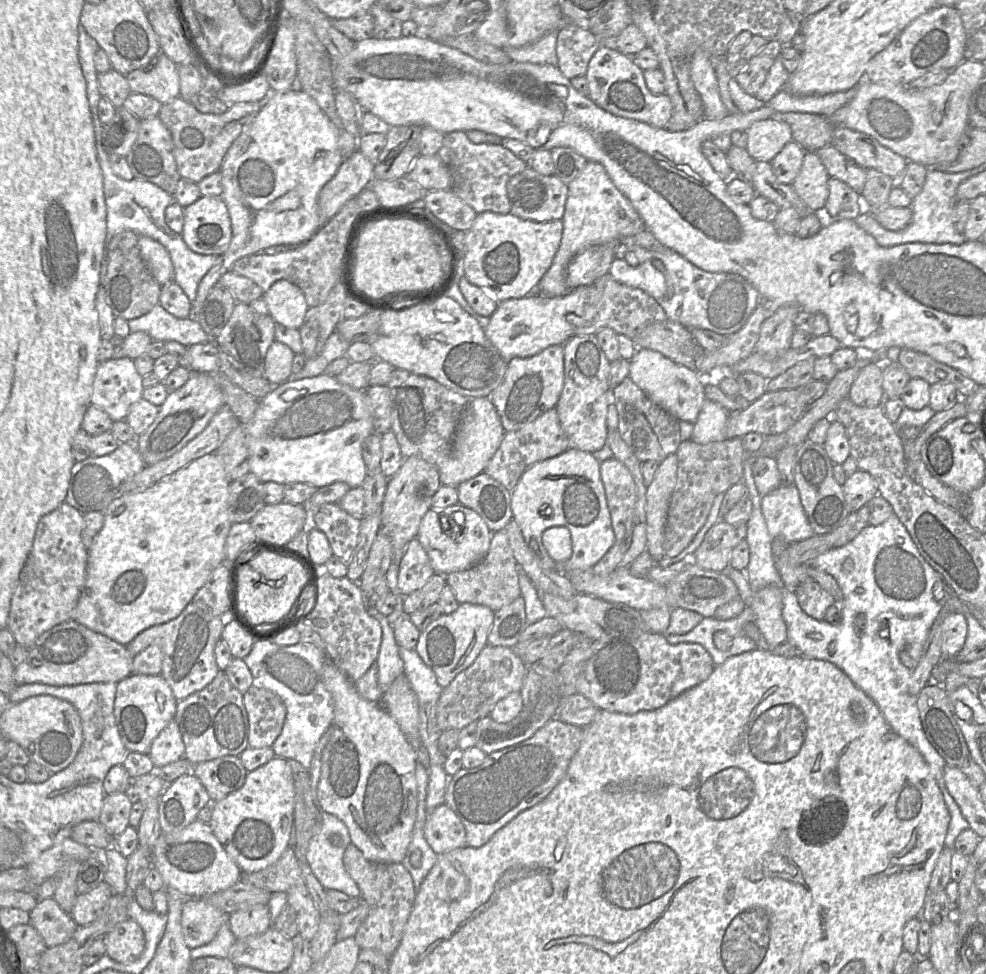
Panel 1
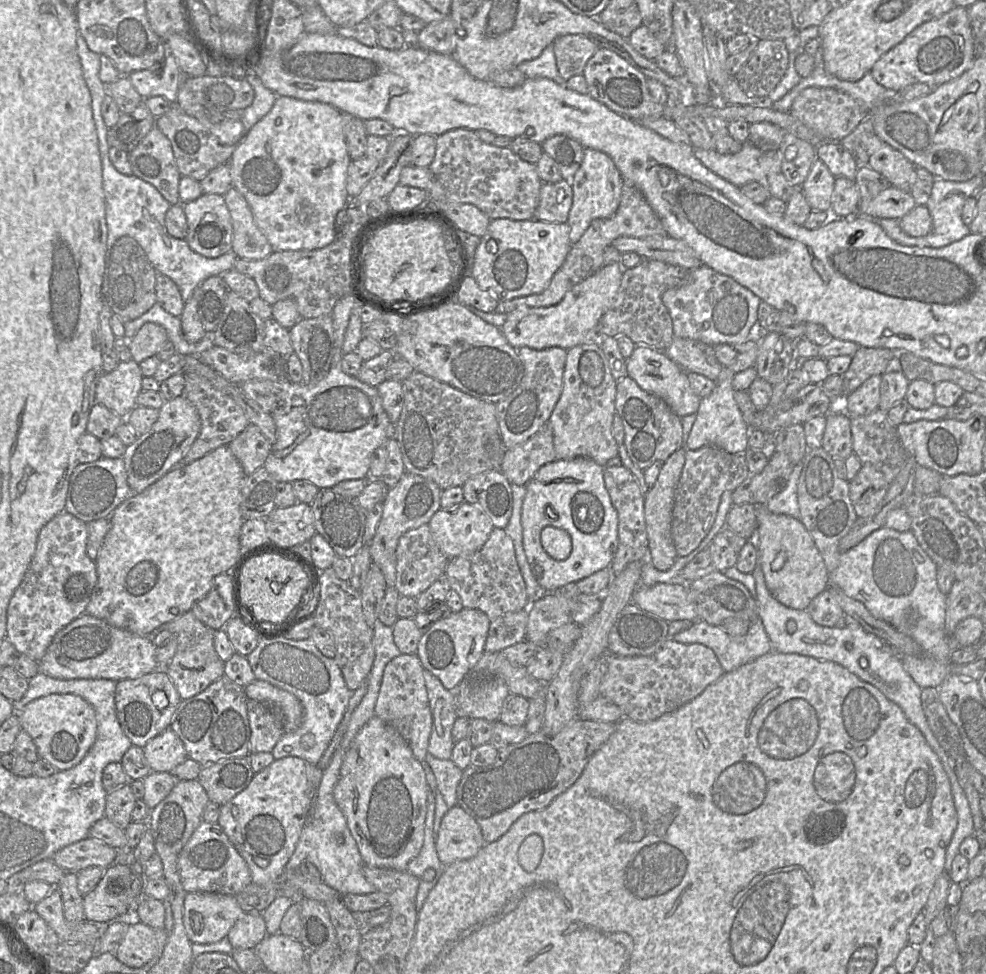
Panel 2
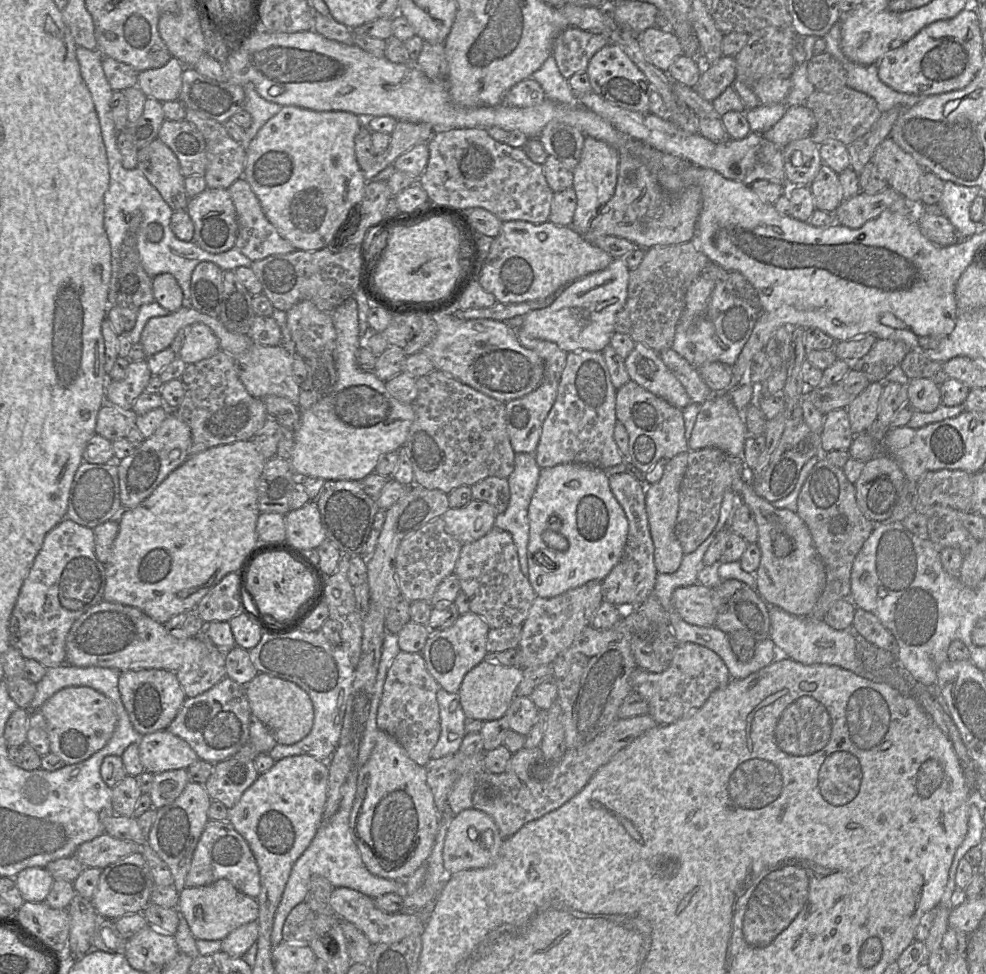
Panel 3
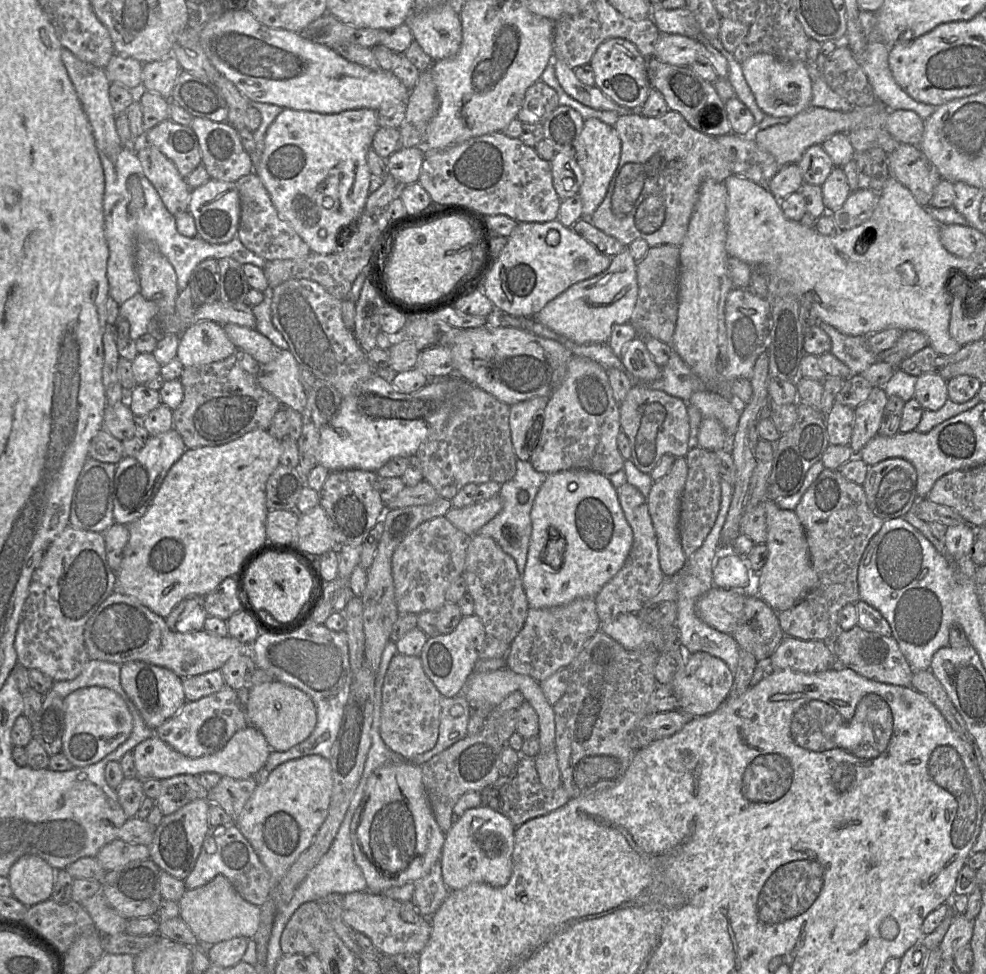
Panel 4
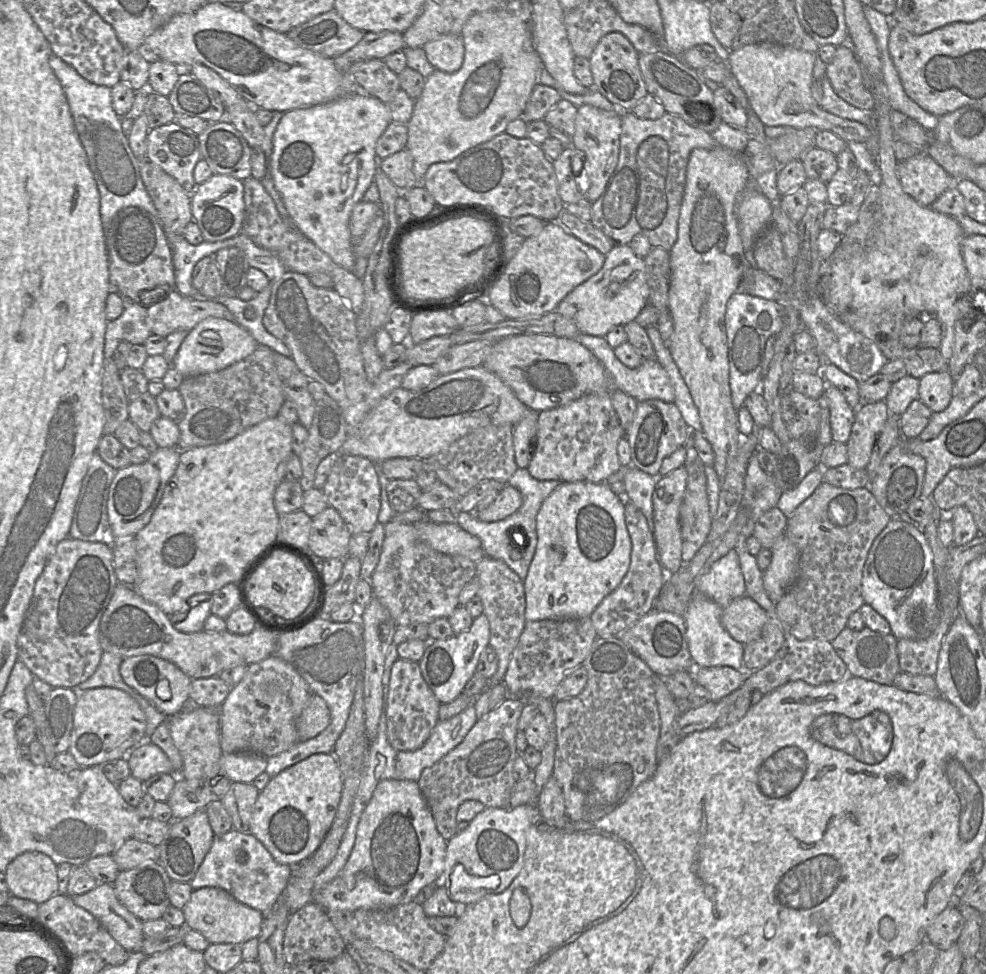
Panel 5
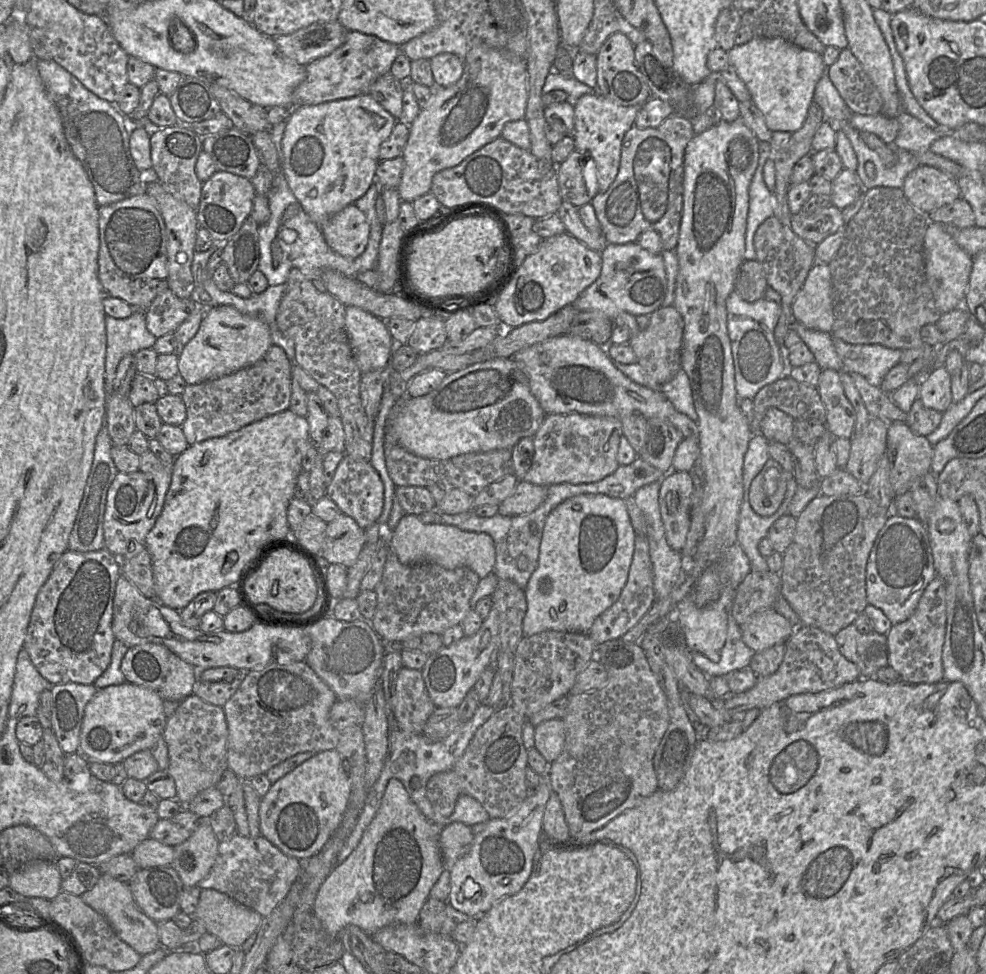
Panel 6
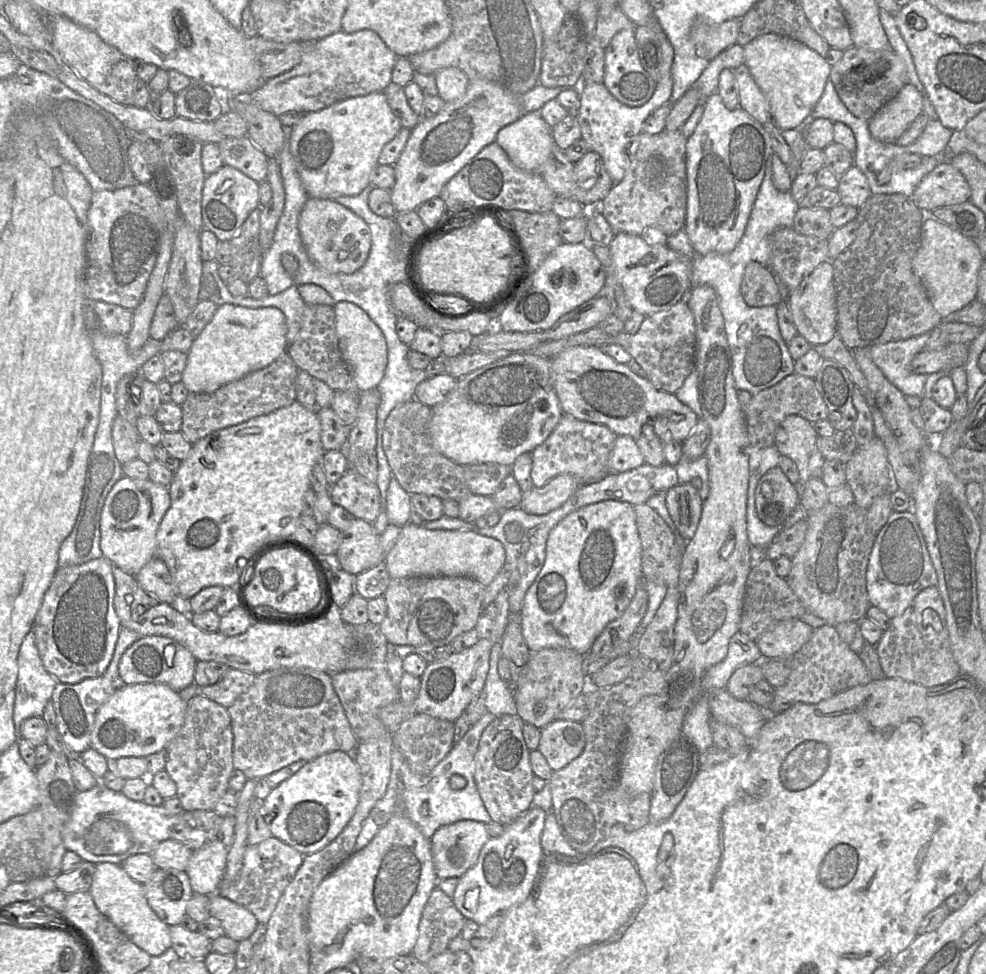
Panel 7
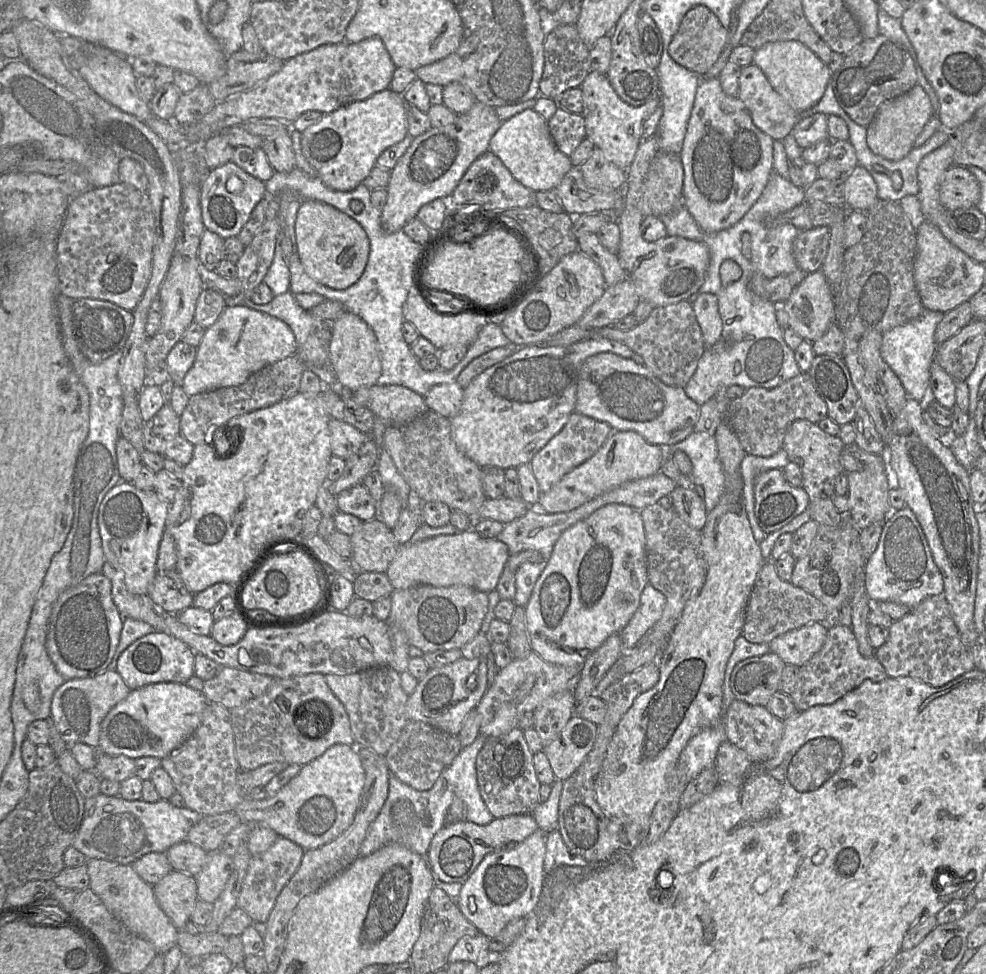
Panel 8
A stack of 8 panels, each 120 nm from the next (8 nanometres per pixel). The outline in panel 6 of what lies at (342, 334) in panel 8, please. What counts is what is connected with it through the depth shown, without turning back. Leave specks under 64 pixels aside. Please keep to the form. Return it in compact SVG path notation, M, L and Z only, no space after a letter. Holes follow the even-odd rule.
M346 306L345 328L355 361L362 374L384 370L390 366L390 358L393 353L393 338L386 325L375 315L355 306Z

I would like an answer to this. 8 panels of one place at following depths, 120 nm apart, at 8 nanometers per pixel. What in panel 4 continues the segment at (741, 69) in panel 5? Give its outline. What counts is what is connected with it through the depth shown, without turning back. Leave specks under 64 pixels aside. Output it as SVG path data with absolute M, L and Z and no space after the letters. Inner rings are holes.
M755 54L741 63L744 78L765 115L792 118L811 106L812 82L805 62L785 62L771 54Z

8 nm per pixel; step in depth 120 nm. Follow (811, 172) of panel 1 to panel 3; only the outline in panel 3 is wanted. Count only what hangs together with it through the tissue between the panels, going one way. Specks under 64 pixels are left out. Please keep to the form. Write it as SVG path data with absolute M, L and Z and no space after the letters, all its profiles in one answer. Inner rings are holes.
M822 164L809 188L816 209L834 213L842 202L839 174L825 164Z

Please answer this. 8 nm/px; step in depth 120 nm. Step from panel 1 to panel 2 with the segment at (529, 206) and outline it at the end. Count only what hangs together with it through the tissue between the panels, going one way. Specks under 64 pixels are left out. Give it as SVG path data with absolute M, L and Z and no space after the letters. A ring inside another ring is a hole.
M570 180L542 183L538 206L534 218L540 221L565 223L573 202Z

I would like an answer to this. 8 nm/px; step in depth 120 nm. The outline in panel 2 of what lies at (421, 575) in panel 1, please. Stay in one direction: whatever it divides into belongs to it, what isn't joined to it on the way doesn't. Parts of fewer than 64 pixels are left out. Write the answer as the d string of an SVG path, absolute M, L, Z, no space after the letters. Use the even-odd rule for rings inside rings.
M429 525L409 530L404 533L396 549L396 582L395 587L400 596L416 598L426 591L441 575L445 574L449 558L435 542Z

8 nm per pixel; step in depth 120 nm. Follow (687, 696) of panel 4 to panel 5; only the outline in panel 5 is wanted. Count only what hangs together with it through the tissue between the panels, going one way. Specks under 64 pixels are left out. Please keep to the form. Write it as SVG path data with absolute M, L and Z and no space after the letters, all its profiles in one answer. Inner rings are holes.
M729 666L694 667L692 672L696 684L703 686L709 693L712 702L717 702L740 688L748 672L740 672Z

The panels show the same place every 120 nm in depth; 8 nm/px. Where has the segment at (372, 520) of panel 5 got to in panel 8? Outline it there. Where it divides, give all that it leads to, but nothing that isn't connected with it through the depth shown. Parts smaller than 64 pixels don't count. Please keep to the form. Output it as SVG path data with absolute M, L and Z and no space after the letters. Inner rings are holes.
M363 484L355 485L337 495L341 512L352 514L363 522L374 520L378 514L378 503Z

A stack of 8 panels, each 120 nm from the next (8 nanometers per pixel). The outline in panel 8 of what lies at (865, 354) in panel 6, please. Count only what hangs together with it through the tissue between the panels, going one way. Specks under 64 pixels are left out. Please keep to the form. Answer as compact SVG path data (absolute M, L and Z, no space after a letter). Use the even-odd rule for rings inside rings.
M925 309L922 315L883 334L881 356L901 381L908 397L921 402L930 387L930 366L938 344L935 332L944 313Z

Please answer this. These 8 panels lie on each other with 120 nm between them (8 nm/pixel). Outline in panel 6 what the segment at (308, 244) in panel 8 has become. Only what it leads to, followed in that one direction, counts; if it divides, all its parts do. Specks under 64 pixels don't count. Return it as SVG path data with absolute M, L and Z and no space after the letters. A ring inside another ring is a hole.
M350 204L323 222L321 231L334 252L355 259L367 248L370 224L366 215Z

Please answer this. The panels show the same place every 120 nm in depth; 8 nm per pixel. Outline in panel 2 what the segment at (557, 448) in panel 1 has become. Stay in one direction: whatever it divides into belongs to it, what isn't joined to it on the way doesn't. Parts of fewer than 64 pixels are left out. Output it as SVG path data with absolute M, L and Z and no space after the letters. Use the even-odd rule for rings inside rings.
M546 422L528 440L506 449L499 470L511 484L525 486L539 468L555 459L553 430Z

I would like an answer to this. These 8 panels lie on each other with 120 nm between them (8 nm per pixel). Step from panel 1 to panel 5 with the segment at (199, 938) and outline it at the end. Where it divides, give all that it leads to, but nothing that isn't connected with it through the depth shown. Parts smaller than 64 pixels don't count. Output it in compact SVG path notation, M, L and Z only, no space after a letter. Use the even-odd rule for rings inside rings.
M202 887L193 890L190 899L181 909L188 928L200 932L210 944L244 944L258 938L264 914L237 901L230 893L218 887Z

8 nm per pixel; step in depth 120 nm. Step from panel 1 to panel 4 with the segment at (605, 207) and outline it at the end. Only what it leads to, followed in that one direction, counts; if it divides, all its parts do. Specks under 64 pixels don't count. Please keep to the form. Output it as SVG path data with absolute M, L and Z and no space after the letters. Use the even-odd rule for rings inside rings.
M597 118L585 119L577 141L575 158L583 171L583 182L578 195L582 199L583 217L588 218L604 200L611 179L618 167L621 156L621 140L616 129Z

